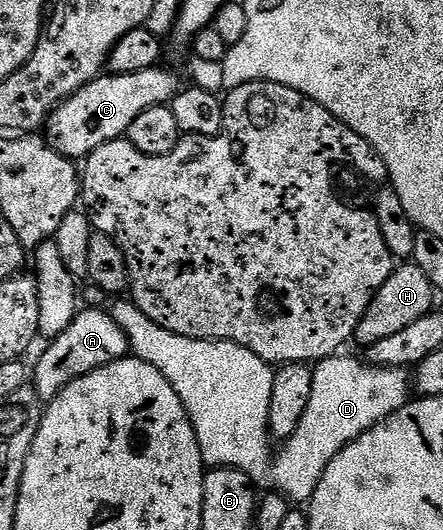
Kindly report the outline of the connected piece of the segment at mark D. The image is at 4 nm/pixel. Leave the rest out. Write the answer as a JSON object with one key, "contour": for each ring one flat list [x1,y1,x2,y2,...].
{"contour":[[116,300,110,306,113,320,126,332,131,353,146,364,158,368,162,376,178,392,178,400,186,408,190,416,190,424,194,428,194,436,198,436,198,448,202,452,205,463,209,467,228,466,231,470,241,470,250,476,257,487,263,488,269,482,273,491,296,504,307,503,318,488,318,480,322,480,322,472,358,436,367,430,373,430,382,420,386,420,394,412,398,412,410,401,410,374,407,369,391,366,374,366,367,361,359,362,356,358,340,358,333,356,315,363,314,392,310,392,310,404,306,408,306,416,298,424,294,436,286,440,288,450,284,450,272,462,272,450,268,447,268,413,270,412,270,392,272,391,273,367,264,362,250,348,242,348,233,342,218,342,211,338,187,338,178,336,150,320,146,312,142,312,131,300]]}

